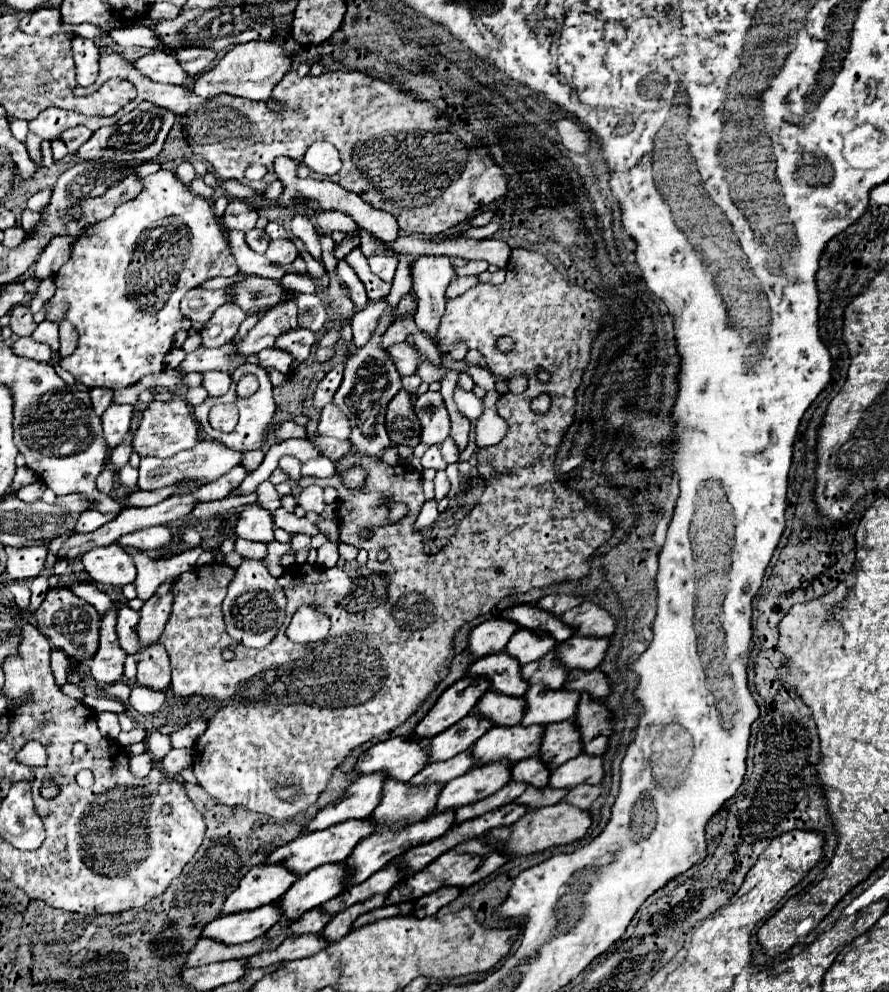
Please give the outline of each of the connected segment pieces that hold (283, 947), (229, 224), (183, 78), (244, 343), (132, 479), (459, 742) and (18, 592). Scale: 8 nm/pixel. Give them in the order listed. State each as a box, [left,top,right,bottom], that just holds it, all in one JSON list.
[[247,934,327,968],[221,200,259,232],[133,50,187,84],[233,302,297,356],[117,464,138,488],[427,714,493,762],[12,579,32,609]]

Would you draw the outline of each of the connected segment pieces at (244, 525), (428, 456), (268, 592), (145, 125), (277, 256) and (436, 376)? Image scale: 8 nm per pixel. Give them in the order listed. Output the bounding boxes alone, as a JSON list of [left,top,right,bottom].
[[235,506,275,544],[423,446,447,470],[223,560,287,648],[75,102,175,166],[265,240,297,268],[415,362,443,384]]

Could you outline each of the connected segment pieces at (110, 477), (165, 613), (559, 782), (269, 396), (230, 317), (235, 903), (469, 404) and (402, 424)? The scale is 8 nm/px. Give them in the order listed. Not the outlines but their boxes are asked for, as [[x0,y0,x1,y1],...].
[[97,468,115,494],[137,582,171,652],[549,754,603,790],[195,364,275,452],[199,302,245,348],[223,866,295,914],[455,386,481,420],[387,390,421,446]]

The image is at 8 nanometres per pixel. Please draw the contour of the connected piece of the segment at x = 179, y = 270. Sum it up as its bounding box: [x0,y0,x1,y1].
[43,170,239,390]

